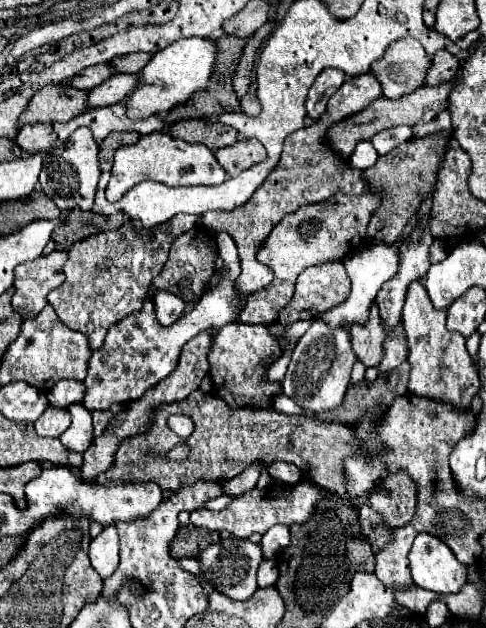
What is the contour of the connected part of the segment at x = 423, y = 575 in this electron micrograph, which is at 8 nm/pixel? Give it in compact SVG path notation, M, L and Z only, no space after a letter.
M418 533L410 549L410 571L418 587L434 593L458 593L468 581L468 569L438 537Z

